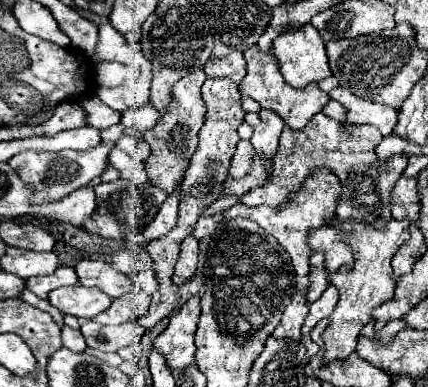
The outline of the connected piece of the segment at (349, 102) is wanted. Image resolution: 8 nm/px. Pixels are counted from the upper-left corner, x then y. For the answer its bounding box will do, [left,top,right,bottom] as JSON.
[330,88,398,136]

